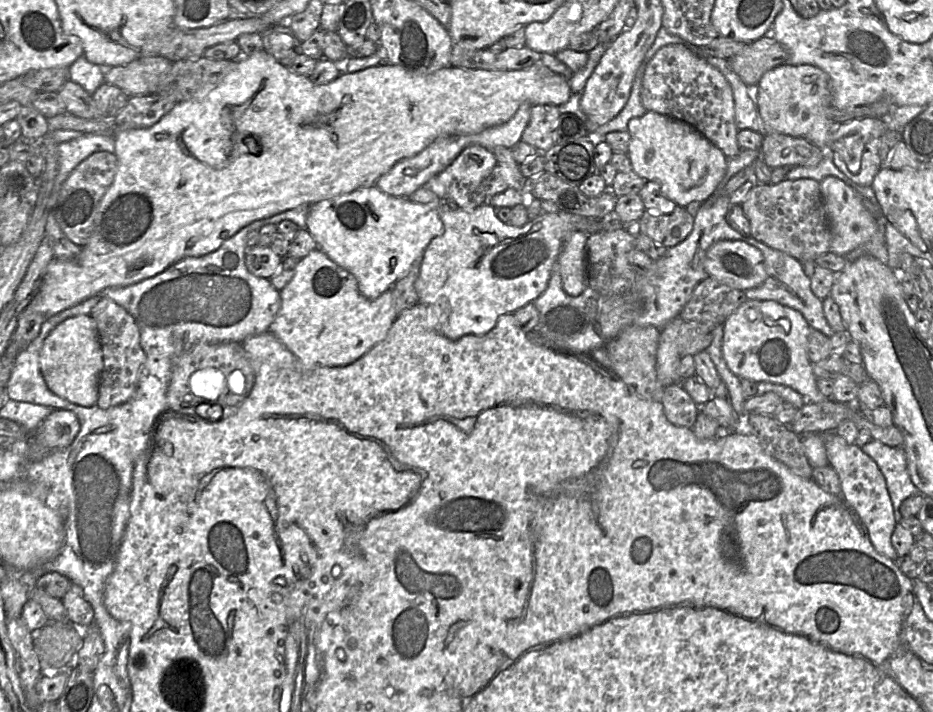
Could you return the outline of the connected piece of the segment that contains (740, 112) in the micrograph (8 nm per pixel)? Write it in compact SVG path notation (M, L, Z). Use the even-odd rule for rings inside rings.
M705 56L705 61L715 65L731 87L735 106L735 121L738 130L751 130L765 134L764 124L758 114L754 95L755 88L746 86L731 69L728 60Z

